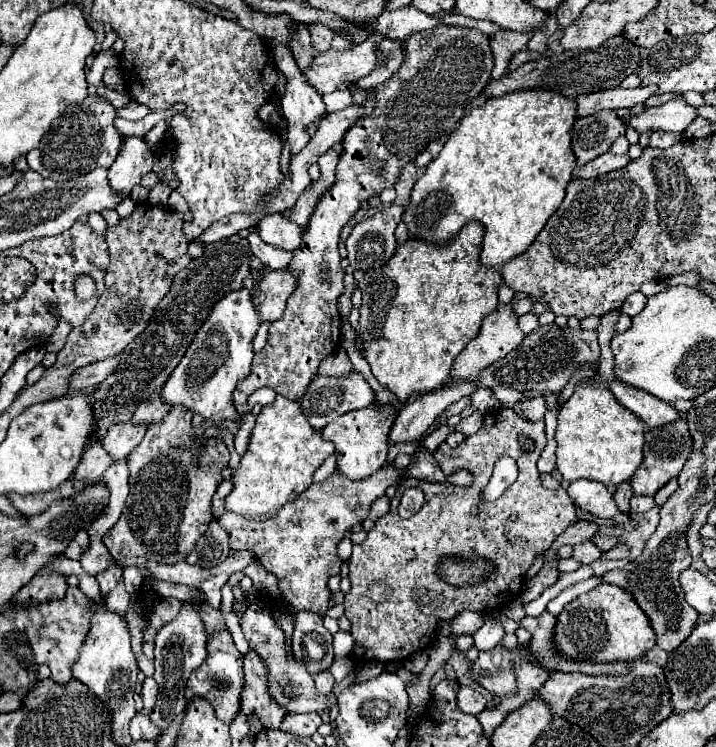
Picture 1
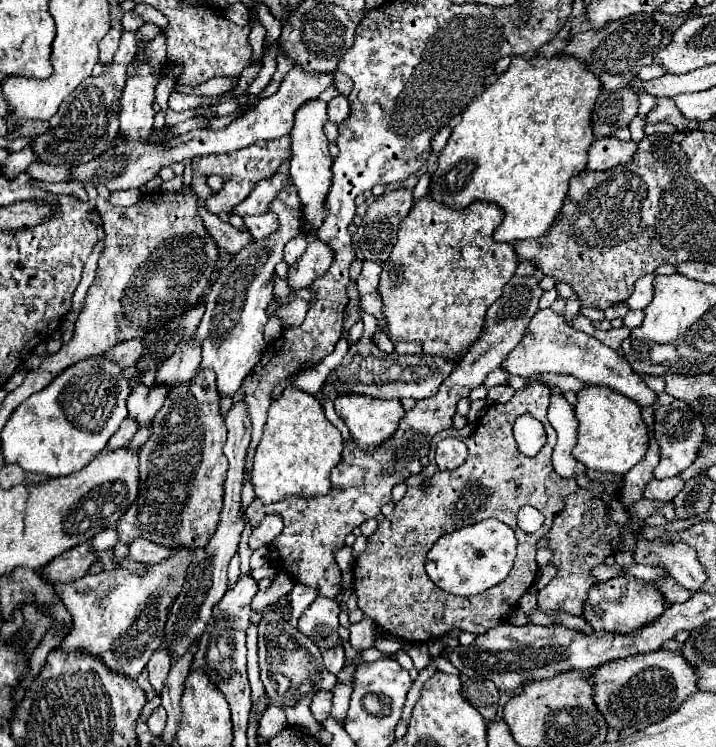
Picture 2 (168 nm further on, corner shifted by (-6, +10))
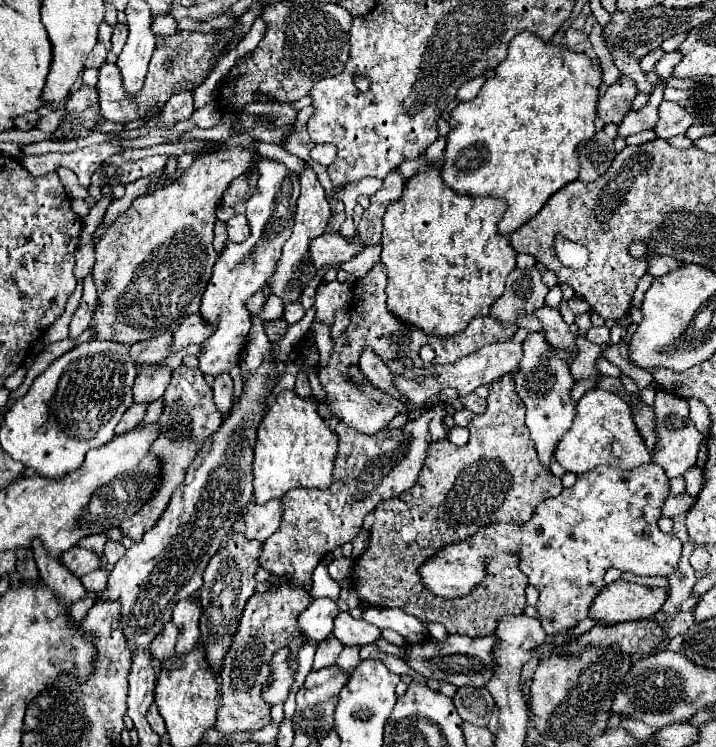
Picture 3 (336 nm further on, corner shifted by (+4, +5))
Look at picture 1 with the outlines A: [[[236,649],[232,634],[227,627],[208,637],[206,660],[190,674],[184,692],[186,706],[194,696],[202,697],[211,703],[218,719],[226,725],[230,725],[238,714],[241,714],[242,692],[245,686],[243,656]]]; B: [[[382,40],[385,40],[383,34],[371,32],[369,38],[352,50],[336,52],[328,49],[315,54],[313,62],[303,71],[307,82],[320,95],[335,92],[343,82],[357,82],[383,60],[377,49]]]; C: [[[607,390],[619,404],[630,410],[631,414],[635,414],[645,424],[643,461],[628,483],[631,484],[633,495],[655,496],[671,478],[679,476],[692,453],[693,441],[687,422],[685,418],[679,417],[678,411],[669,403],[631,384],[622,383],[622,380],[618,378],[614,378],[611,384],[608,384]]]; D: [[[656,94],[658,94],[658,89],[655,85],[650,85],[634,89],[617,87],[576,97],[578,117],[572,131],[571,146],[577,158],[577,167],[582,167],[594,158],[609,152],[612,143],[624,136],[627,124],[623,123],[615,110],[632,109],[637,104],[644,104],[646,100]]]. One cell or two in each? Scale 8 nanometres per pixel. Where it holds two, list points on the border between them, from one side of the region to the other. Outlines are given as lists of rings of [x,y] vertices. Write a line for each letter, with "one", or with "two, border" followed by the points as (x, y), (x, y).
A: one
B: one
C: two, border (679, 419), (662, 424), (646, 429)
D: two, border (614, 110), (599, 109), (588, 115), (578, 117)

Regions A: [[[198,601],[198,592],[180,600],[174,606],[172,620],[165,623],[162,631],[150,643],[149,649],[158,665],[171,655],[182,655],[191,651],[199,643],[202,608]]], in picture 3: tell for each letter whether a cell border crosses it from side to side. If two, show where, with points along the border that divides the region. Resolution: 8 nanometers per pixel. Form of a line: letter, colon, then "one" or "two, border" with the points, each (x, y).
A: two, border (172, 620), (179, 631), (174, 648), (175, 654)

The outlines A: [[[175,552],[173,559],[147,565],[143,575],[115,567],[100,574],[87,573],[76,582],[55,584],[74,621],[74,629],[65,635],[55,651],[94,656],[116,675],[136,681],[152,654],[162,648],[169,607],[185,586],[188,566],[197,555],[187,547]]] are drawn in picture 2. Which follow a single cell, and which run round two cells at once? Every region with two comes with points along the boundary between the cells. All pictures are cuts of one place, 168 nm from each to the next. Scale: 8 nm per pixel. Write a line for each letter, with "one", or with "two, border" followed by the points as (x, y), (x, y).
A: one

